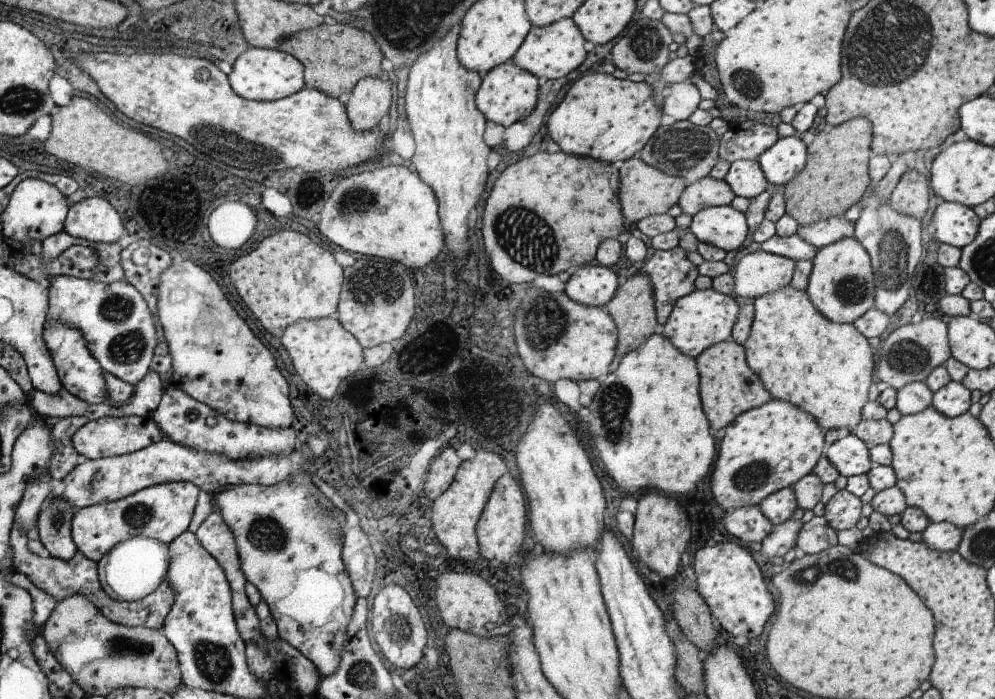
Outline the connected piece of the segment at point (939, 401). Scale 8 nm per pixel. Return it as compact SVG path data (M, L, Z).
M950 381L946 386L933 393L933 406L944 415L954 418L969 410L971 391L964 386L964 383Z

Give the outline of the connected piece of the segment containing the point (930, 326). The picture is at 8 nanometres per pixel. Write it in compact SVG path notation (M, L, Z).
M925 314L919 323L908 323L896 328L882 344L876 376L897 391L910 382L925 382L934 368L944 365L951 357L947 324L940 318Z

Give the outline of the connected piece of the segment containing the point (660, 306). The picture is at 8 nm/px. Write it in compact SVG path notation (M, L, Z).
M684 249L655 250L639 272L646 274L655 289L655 311L662 328L671 316L675 304L694 290L698 268L694 266Z

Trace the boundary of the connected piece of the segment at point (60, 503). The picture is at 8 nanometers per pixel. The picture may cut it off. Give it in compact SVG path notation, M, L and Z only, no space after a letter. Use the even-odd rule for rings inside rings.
M62 494L48 496L48 501L40 510L37 526L39 539L49 552L49 556L70 560L79 550L72 540L72 519L76 511L74 506L70 506L62 498Z

